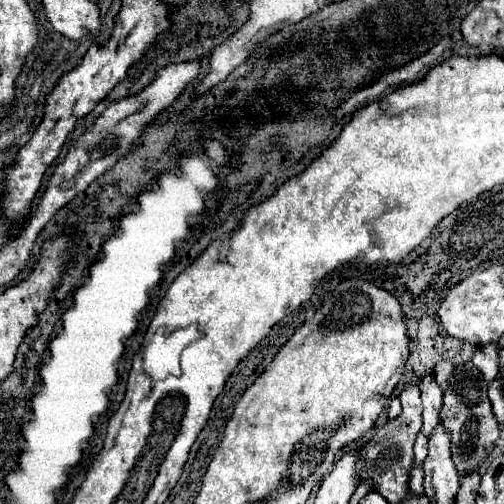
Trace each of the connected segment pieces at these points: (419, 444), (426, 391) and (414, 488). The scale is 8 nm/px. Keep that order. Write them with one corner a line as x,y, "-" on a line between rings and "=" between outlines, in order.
419,434
417,442
415,442
415,460
413,462
415,464
423,464
425,456
427,456
427,438
423,434
=
427,374
421,378
423,390
421,390
421,398
423,398
423,428
421,432
431,438
433,428
439,424
439,410
443,404
443,390
437,386
433,374
=
413,466
411,470
411,492
415,496
423,494
423,468
421,466

